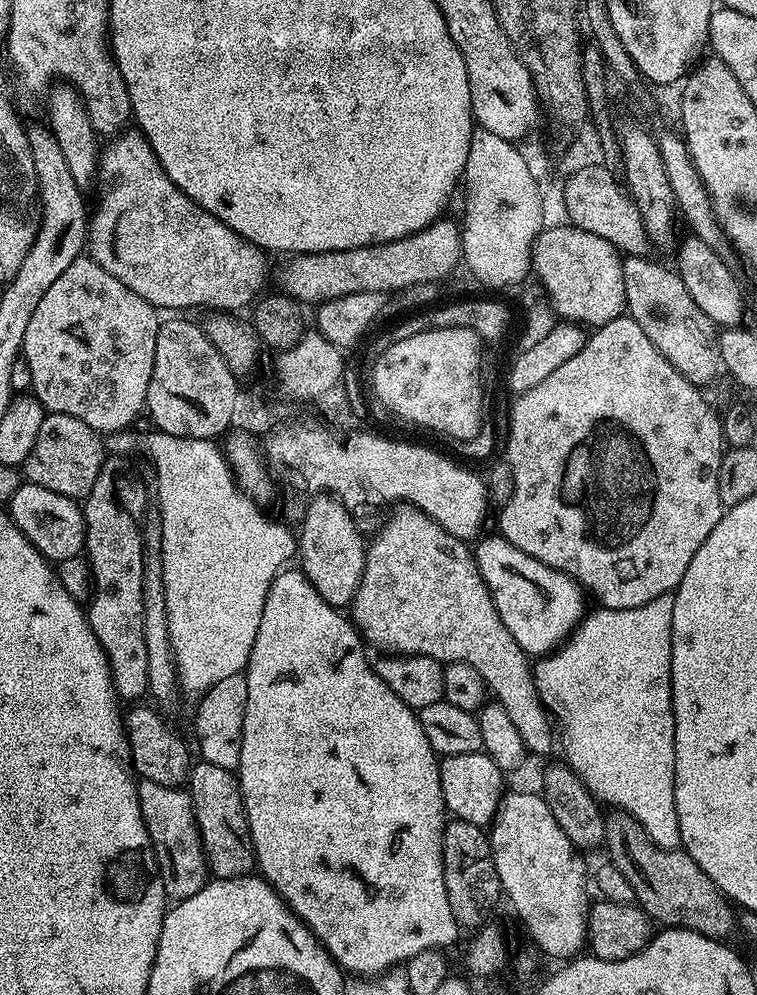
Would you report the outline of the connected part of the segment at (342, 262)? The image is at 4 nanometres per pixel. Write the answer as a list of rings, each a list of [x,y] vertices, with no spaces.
[[[441,218],[430,226],[418,230],[401,240],[391,240],[385,244],[370,244],[367,248],[351,248],[337,252],[306,252],[291,257],[288,269],[284,272],[283,291],[294,300],[299,300],[305,305],[315,305],[321,300],[333,300],[346,294],[362,294],[363,292],[383,292],[385,294],[402,290],[404,286],[415,283],[444,282],[462,260],[462,228],[447,218]]]

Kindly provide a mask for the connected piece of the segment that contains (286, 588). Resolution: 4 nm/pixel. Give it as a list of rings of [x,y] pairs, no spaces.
[[[282,570],[277,574],[266,594],[266,606],[262,606],[262,622],[258,622],[258,638],[254,638],[254,650],[250,650],[248,667],[243,673],[246,678],[246,714],[242,722],[242,758],[238,769],[238,779],[240,793],[244,799],[246,818],[250,822],[250,834],[252,835],[254,854],[256,855],[256,868],[259,875],[267,880],[269,886],[284,899],[284,903],[292,909],[292,913],[311,928],[312,933],[320,939],[320,945],[331,954],[332,959],[340,965],[345,973],[355,974],[360,978],[376,978],[397,966],[403,965],[410,958],[414,958],[414,954],[422,954],[422,950],[430,950],[431,948],[447,949],[447,944],[454,943],[456,935],[461,935],[462,932],[456,916],[450,910],[450,898],[446,898],[446,878],[442,866],[442,838],[444,837],[444,825],[446,823],[446,809],[442,798],[440,760],[437,752],[430,746],[430,738],[426,738],[426,730],[422,730],[422,722],[417,709],[406,706],[406,702],[402,702],[402,698],[398,698],[398,694],[394,694],[394,690],[390,690],[390,686],[386,686],[386,682],[382,682],[382,678],[376,673],[375,667],[370,666],[370,656],[368,660],[367,654],[364,653],[366,641],[356,624],[341,609],[331,608],[322,598],[322,594],[318,594],[316,587],[306,579],[303,571],[288,571]]]

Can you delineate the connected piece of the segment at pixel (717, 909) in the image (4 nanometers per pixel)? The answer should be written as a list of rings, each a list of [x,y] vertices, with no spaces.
[[[619,810],[607,813],[604,841],[607,859],[626,874],[630,886],[634,886],[636,904],[657,925],[689,928],[721,942],[729,939],[727,936],[736,928],[737,909],[687,852],[680,848],[659,848],[632,816]]]

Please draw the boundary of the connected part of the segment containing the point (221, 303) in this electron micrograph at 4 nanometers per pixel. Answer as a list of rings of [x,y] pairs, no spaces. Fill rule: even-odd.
[[[127,131],[112,143],[109,148],[107,145],[103,149],[100,157],[100,180],[102,188],[104,184],[104,194],[97,216],[95,213],[90,220],[90,239],[86,248],[91,259],[158,310],[206,306],[212,308],[208,310],[220,314],[232,314],[237,311],[235,308],[247,309],[265,291],[269,253],[257,244],[251,244],[230,230],[230,226],[214,218],[214,214],[194,203],[168,177],[162,162],[158,162],[154,150],[148,145],[147,138],[139,131]]]

